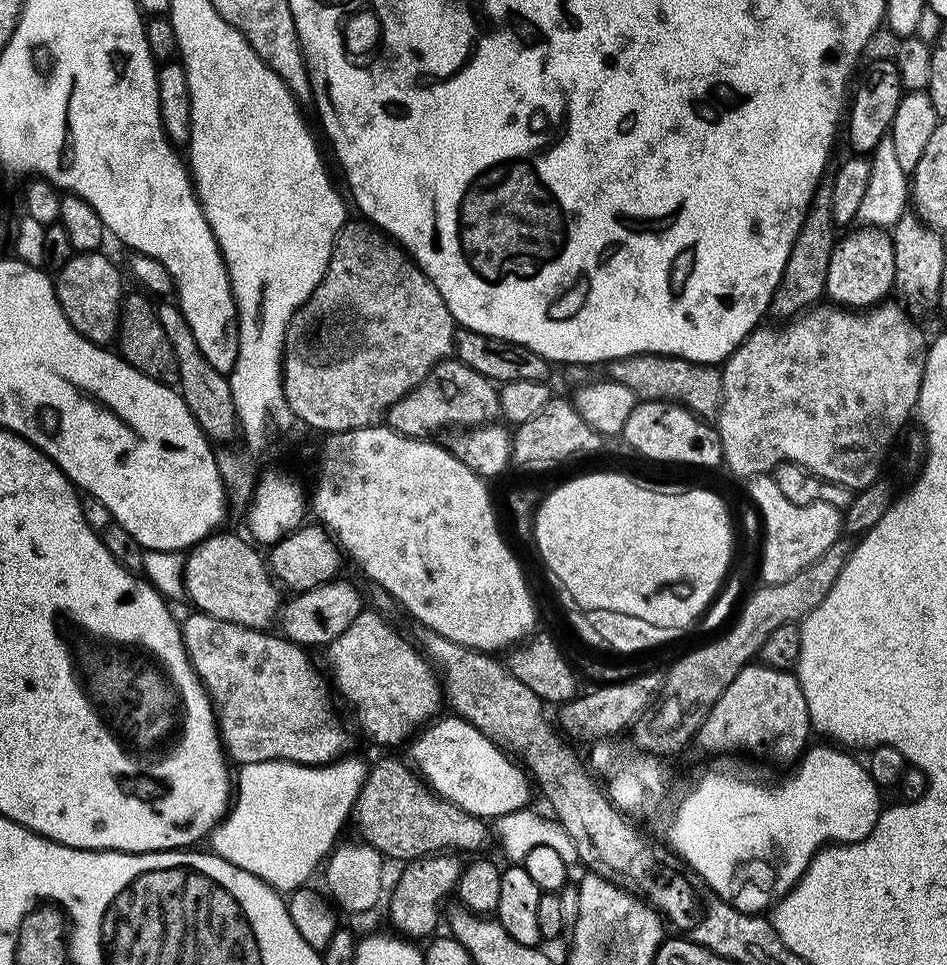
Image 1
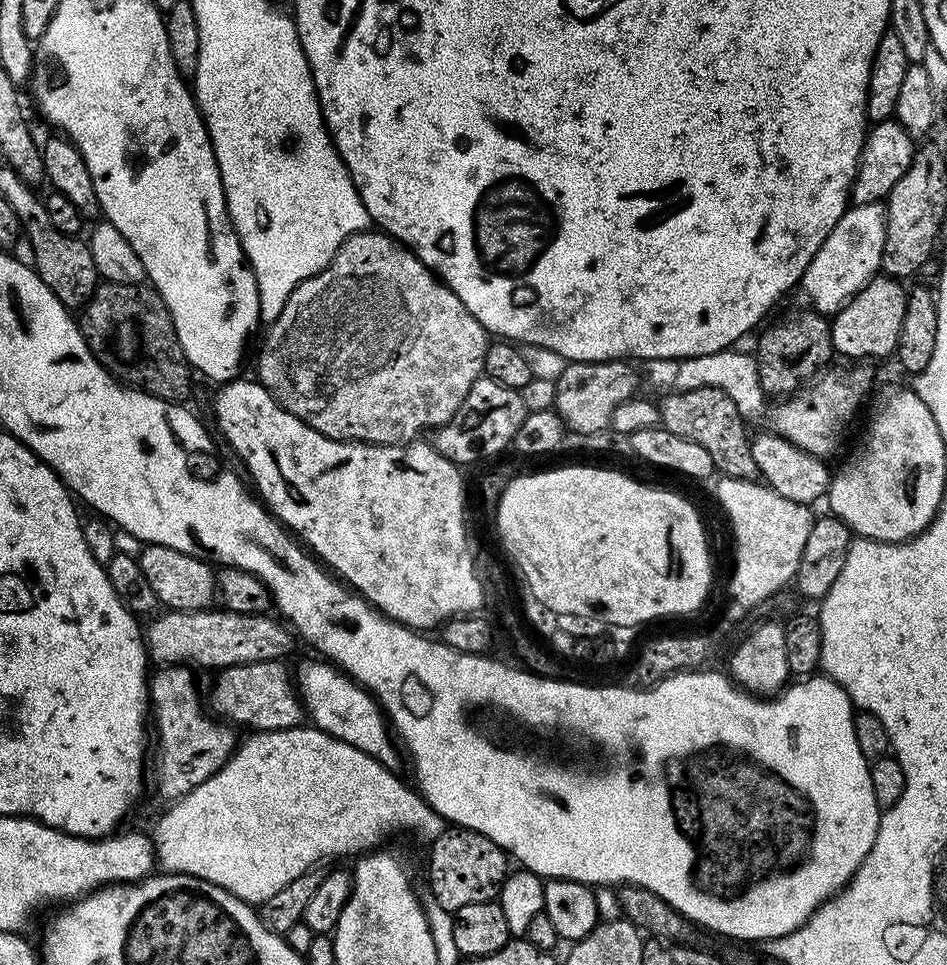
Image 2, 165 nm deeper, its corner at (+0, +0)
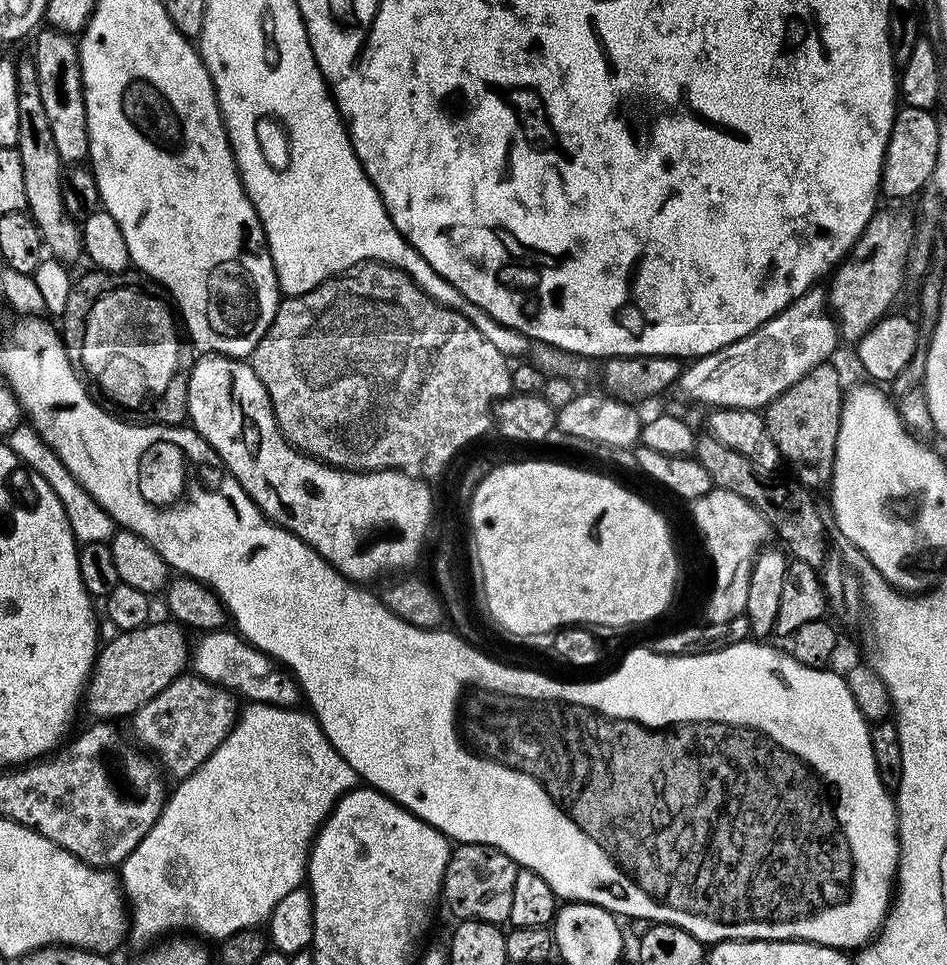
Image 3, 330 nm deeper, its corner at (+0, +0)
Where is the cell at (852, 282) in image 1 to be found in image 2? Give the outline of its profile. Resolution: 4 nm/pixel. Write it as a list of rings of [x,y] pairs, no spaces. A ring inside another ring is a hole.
[[[877,274],[854,298],[850,298],[831,317],[832,351],[837,357],[849,356],[852,362],[872,362],[868,360],[880,360],[883,356],[891,357],[898,346],[898,334],[902,330],[902,318],[906,318],[906,302],[909,289],[903,288],[901,281],[895,276]]]

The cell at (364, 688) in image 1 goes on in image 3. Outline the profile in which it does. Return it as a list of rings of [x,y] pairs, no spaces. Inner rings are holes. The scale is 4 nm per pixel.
[[[182,674],[170,682],[162,694],[150,698],[146,706],[135,712],[130,720],[132,732],[149,748],[147,751],[155,757],[159,767],[169,777],[172,775],[173,781],[179,782],[194,774],[194,770],[198,770],[198,766],[222,746],[226,734],[230,734],[236,724],[236,704],[237,697],[225,688],[206,682],[195,674]]]

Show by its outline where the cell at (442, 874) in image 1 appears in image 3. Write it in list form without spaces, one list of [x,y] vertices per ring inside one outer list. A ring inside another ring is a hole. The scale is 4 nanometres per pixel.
[[[457,843],[446,866],[442,904],[456,915],[457,921],[481,920],[501,926],[507,925],[517,867],[501,848],[489,844]]]

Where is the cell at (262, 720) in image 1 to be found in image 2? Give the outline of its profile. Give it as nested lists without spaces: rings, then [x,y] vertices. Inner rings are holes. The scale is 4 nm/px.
[[[164,666],[156,671],[151,673],[148,685],[154,752],[156,748],[156,788],[168,802],[175,802],[222,770],[238,747],[237,729],[200,709],[200,692],[191,667]]]

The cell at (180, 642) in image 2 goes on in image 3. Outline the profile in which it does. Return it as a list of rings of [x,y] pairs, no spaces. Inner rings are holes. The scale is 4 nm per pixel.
[[[149,622],[138,630],[116,632],[108,645],[96,653],[92,675],[82,697],[83,707],[100,722],[116,722],[119,716],[131,717],[150,698],[162,694],[190,664],[189,633],[175,622]]]

